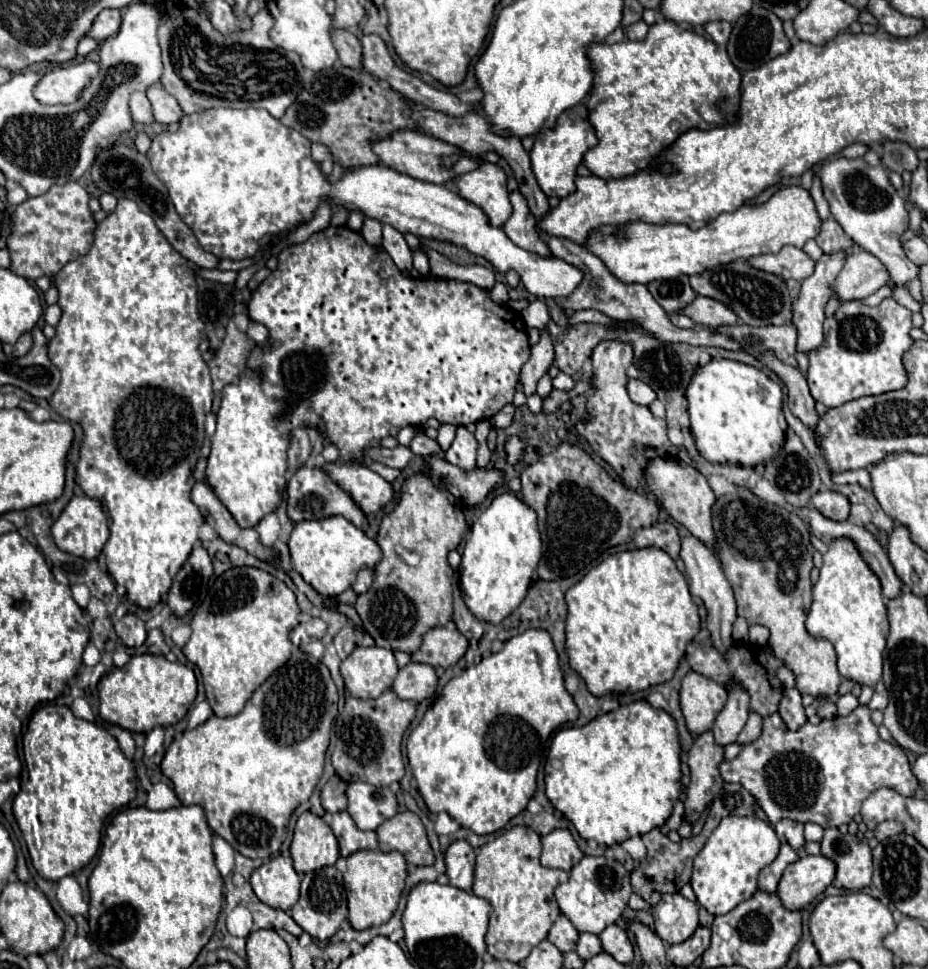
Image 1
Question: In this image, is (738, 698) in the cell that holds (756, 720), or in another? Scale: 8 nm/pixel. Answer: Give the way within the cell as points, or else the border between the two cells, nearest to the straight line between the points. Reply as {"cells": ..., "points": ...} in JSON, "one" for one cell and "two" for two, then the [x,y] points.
{"cells":"two","points":[[737,742],[738,735],[746,726],[751,710]]}

